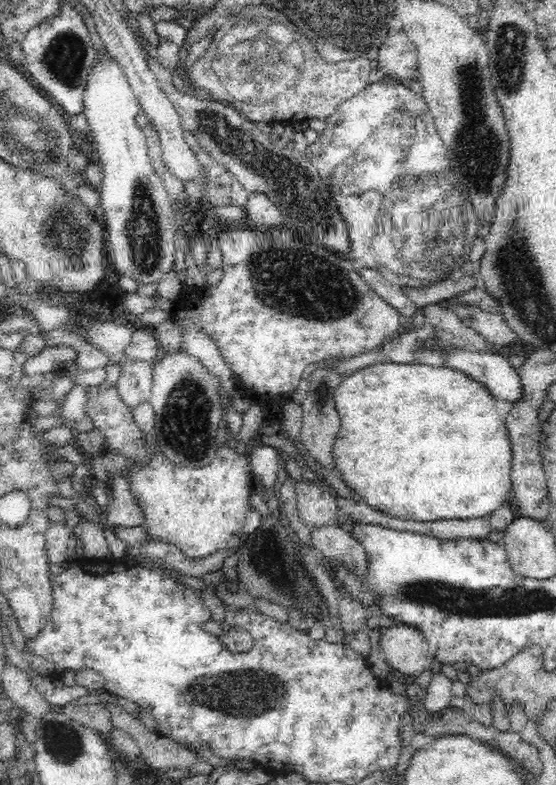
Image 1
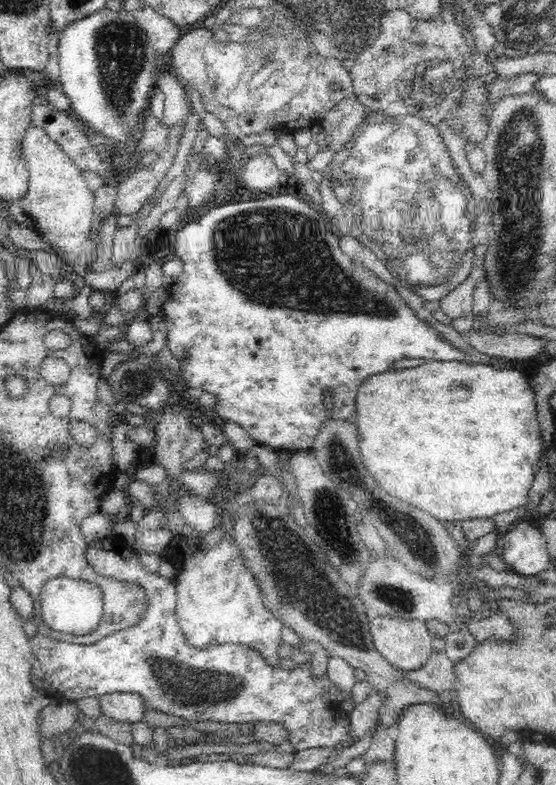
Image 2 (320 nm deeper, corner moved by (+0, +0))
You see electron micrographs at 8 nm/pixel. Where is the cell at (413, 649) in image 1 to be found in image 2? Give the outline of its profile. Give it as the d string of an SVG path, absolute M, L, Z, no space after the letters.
M378 616L370 624L372 643L376 651L398 670L416 670L432 655L433 636L422 620L408 620L402 617Z

